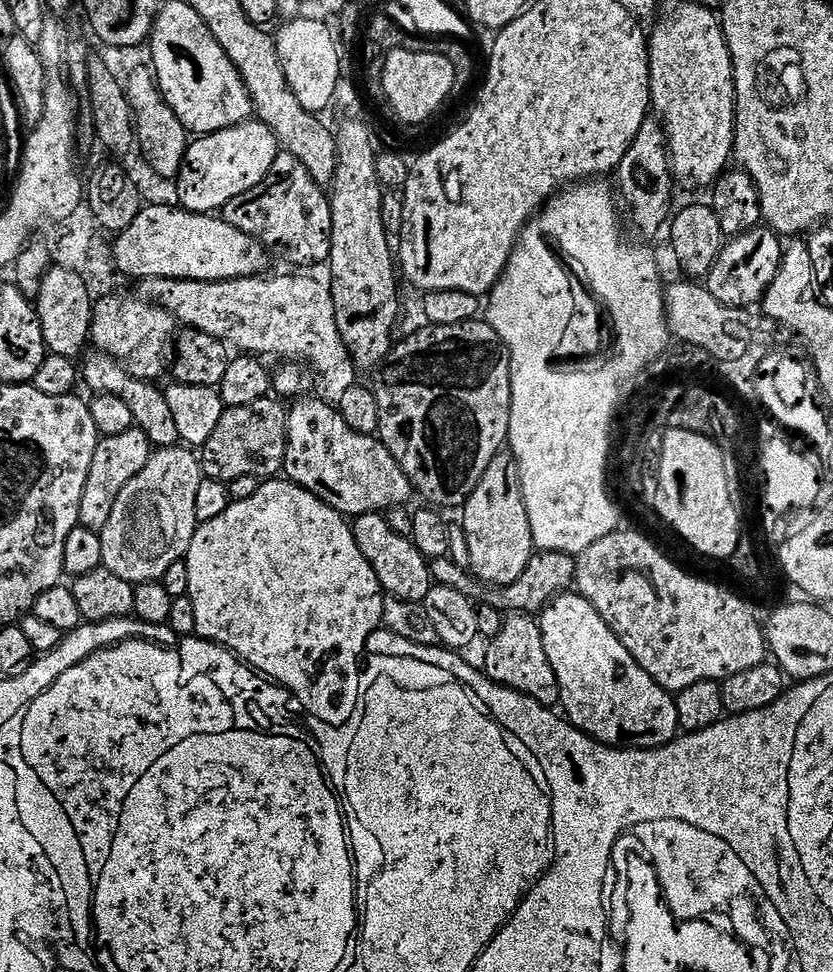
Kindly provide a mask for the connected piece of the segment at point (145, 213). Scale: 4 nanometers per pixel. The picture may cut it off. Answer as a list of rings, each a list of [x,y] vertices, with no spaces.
[[[171,203],[142,208],[132,216],[130,230],[118,238],[118,266],[126,270],[128,280],[158,277],[220,282],[256,278],[268,264],[269,253],[264,245],[219,215],[187,212]]]

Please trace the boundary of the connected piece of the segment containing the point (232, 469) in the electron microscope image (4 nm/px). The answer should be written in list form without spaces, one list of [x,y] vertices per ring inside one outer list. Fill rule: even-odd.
[[[265,398],[252,405],[225,407],[222,418],[218,418],[218,426],[214,426],[214,434],[204,443],[202,460],[207,475],[209,472],[220,480],[240,480],[243,476],[272,478],[283,469],[287,445],[288,412],[272,398]]]

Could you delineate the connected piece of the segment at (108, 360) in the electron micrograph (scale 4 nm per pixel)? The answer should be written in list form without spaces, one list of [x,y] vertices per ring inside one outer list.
[[[93,351],[85,360],[84,380],[92,390],[91,393],[110,395],[124,401],[129,406],[135,423],[148,433],[153,447],[171,448],[181,441],[169,403],[166,402],[163,391],[159,387],[156,388],[157,385],[153,381],[138,379],[121,361],[104,352]]]

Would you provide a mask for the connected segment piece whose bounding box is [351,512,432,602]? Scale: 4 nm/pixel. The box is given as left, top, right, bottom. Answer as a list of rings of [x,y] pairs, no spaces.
[[[367,512],[351,521],[358,548],[365,556],[365,560],[373,567],[374,574],[380,579],[381,589],[389,597],[409,602],[421,602],[420,600],[424,599],[427,601],[428,591],[432,588],[432,572],[428,569],[429,561],[416,549],[407,535],[399,536],[383,520],[384,518],[381,513]]]

